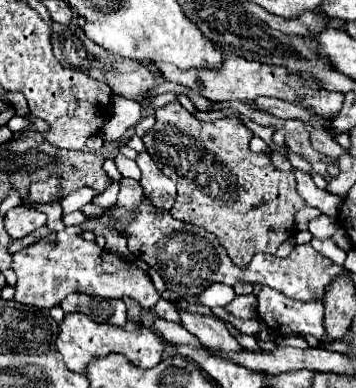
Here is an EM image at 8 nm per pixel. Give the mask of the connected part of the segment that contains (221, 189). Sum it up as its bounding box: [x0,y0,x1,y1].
[143,101,305,267]

